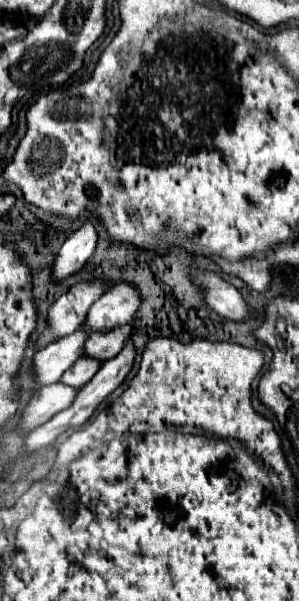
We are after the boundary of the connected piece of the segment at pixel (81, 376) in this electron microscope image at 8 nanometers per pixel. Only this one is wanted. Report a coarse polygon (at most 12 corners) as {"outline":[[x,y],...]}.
{"outline":[[80,356],[60,378],[82,388],[100,368],[92,356]]}

